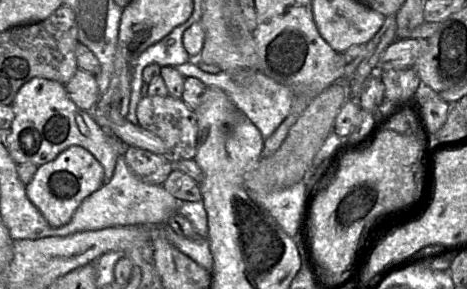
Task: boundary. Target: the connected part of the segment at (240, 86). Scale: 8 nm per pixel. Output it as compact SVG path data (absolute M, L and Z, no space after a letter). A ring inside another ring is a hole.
M194 60L176 66L176 69L185 78L195 77L206 86L222 90L231 99L236 108L259 129L264 140L271 136L290 114L294 96L291 89L286 85L275 81L260 71L252 72L243 83L239 83L230 73L221 71L218 74L211 74L203 71Z

